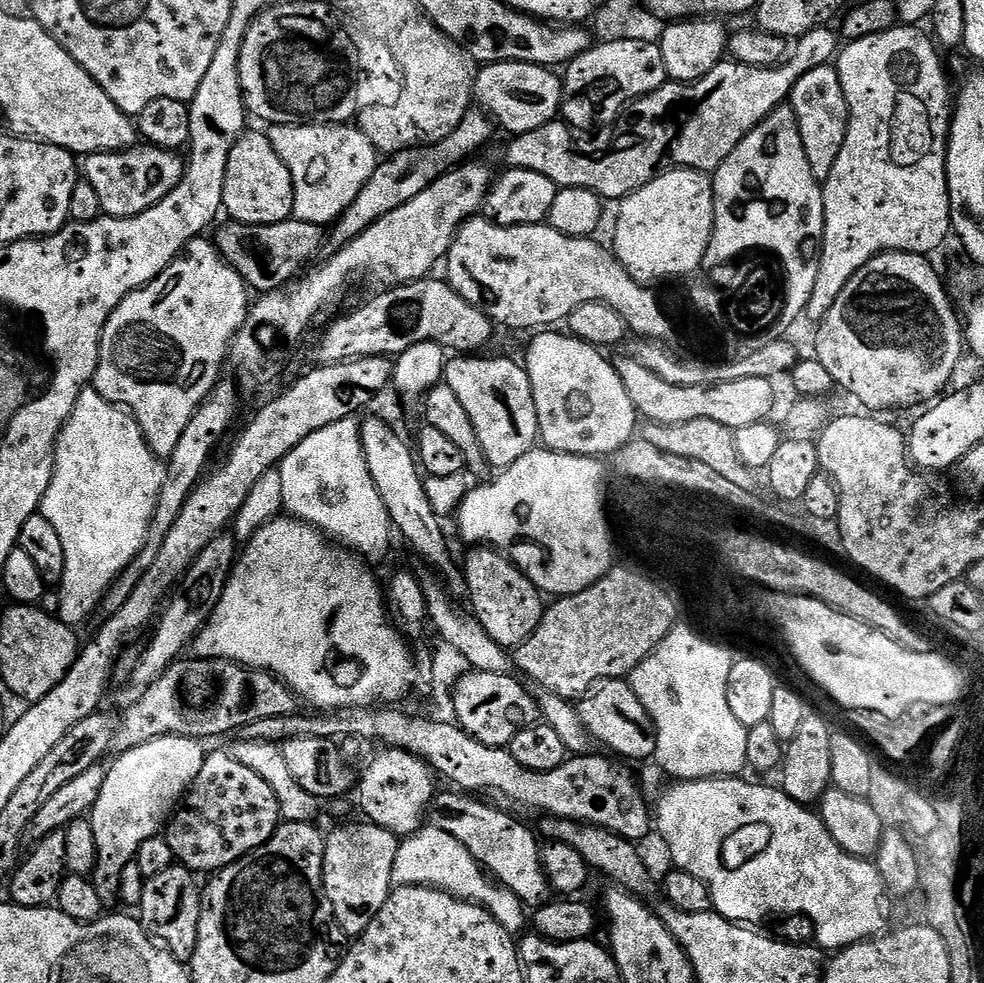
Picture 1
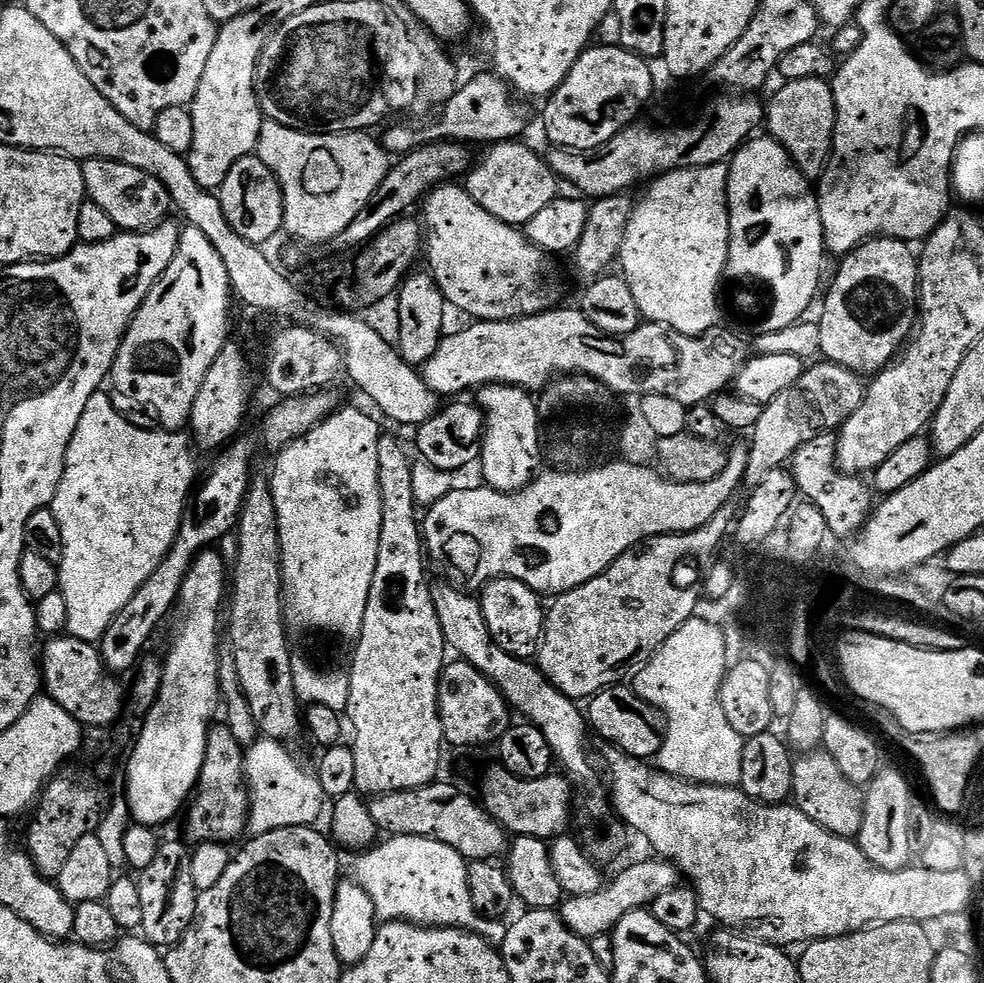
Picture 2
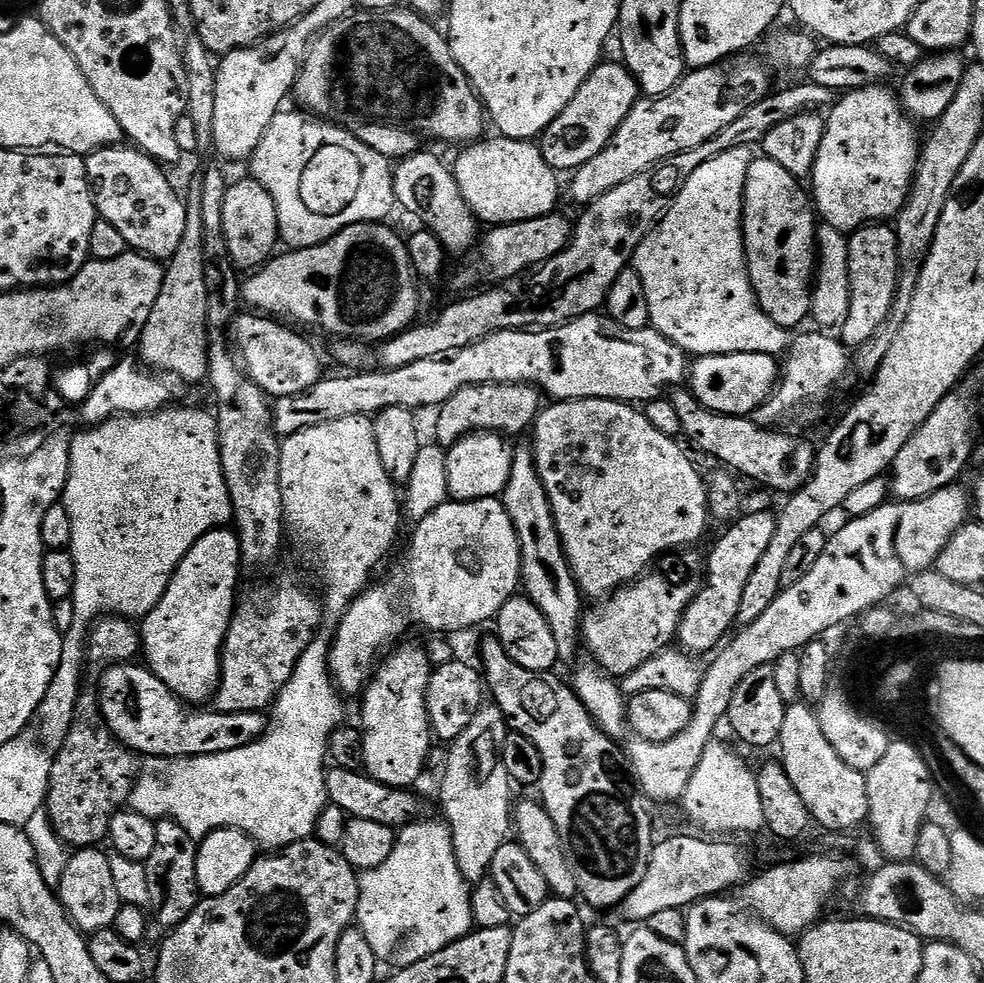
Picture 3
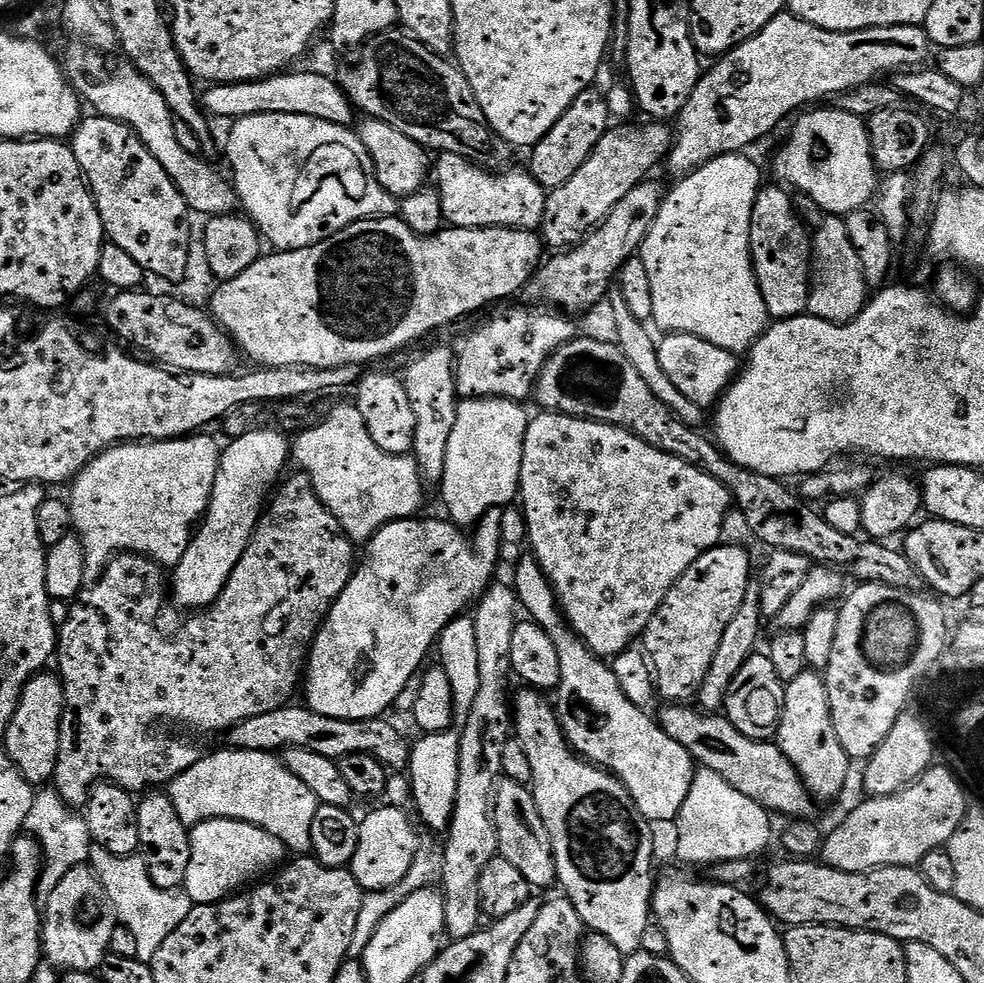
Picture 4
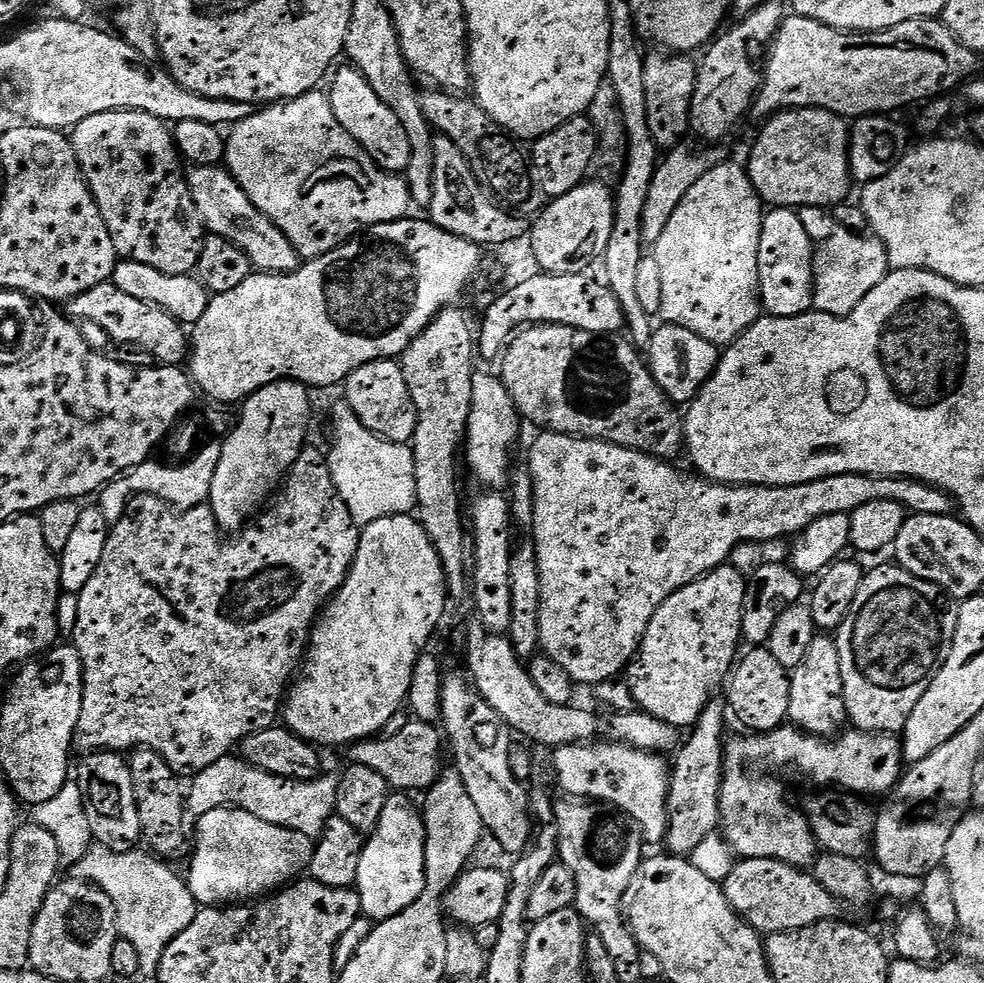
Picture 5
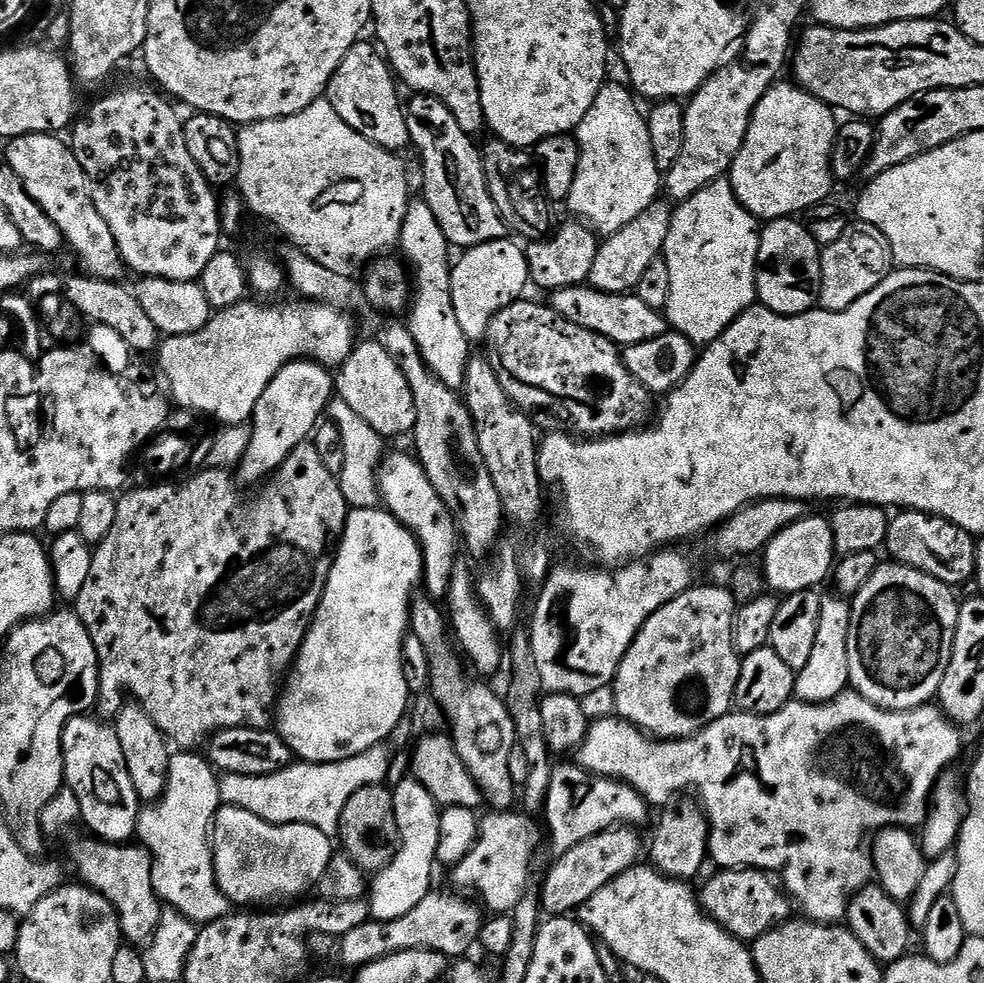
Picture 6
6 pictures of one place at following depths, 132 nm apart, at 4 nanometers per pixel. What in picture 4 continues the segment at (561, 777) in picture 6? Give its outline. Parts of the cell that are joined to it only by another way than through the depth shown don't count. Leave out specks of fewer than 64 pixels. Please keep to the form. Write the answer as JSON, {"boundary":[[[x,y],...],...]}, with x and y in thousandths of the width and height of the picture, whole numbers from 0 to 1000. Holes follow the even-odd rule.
{"boundary":[[[536,568],[524,578],[524,609],[527,617],[533,619],[538,628],[559,645],[559,653],[563,653],[563,661],[567,661],[567,673],[571,677],[571,690],[567,707],[569,716],[564,717],[569,738],[573,741],[573,749],[577,756],[585,764],[585,768],[609,777],[616,785],[627,789],[640,804],[644,816],[650,827],[658,834],[670,836],[670,834],[686,835],[688,828],[693,824],[693,816],[697,816],[697,808],[701,808],[701,800],[705,796],[709,784],[709,778],[702,767],[692,757],[685,755],[681,747],[677,747],[666,731],[663,732],[650,721],[647,713],[636,710],[636,702],[628,698],[628,690],[624,690],[624,682],[617,670],[606,667],[595,657],[593,650],[581,640],[580,635],[573,630],[573,624],[567,617],[565,601],[561,599],[561,593],[557,585],[550,578],[550,574],[544,568]]]}

